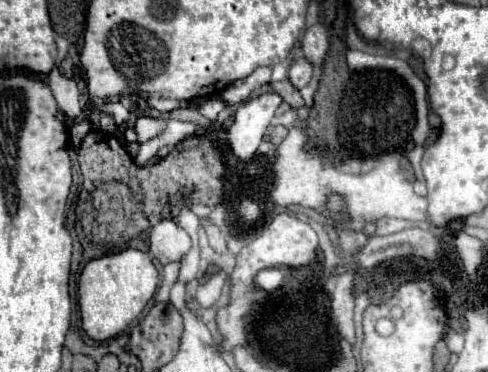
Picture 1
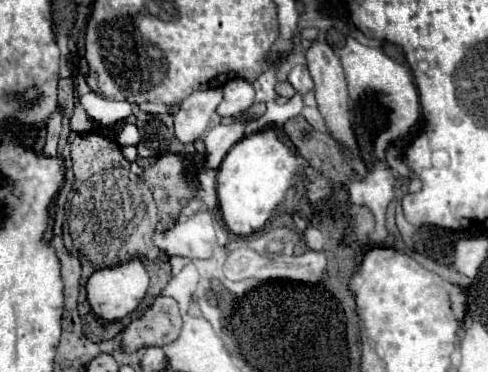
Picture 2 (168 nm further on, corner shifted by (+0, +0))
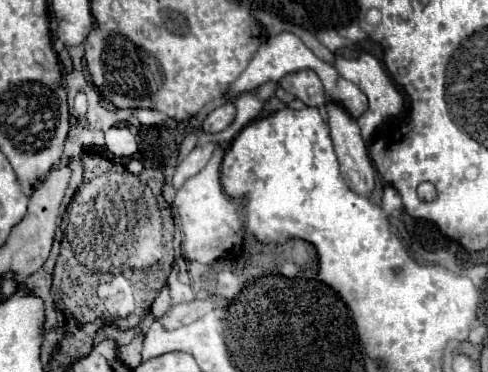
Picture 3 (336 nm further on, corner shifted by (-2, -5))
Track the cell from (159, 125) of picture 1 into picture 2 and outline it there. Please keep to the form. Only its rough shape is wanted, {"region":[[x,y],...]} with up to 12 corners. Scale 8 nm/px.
{"region":[[125,124],[115,142],[121,148],[137,146],[137,126]]}

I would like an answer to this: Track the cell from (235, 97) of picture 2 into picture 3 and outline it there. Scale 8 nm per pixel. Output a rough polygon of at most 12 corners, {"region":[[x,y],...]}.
{"region":[[225,103],[211,111],[201,129],[219,133],[235,119],[235,105]]}

